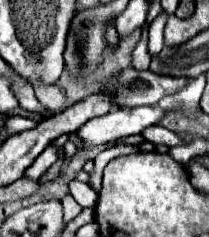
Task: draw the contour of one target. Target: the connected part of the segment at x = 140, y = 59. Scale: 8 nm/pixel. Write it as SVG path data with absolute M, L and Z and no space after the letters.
M143 25L141 28L142 35L140 42L132 52L132 66L138 71L144 71L149 69L151 57L148 53L148 29L149 26Z

